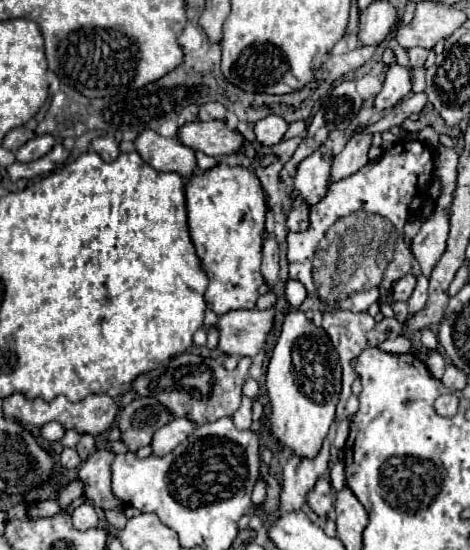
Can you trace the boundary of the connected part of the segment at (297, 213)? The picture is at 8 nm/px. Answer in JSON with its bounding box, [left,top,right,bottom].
[287,198,309,232]

